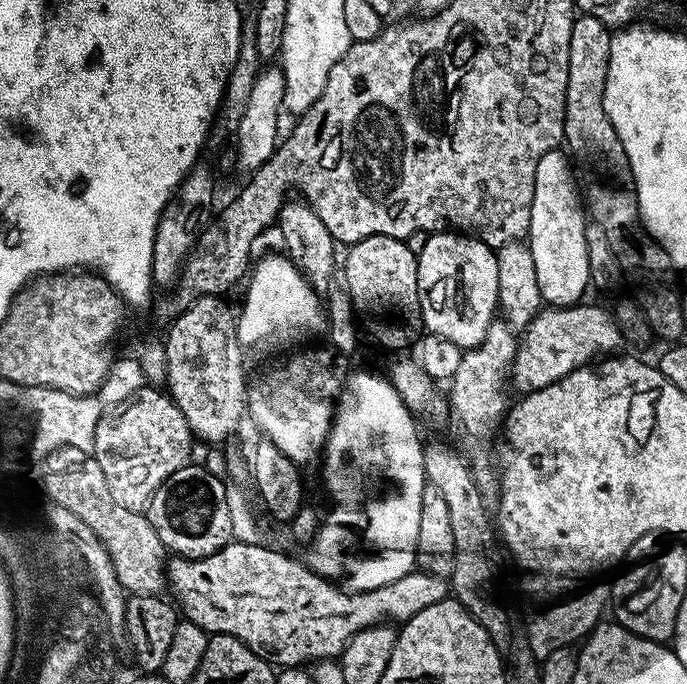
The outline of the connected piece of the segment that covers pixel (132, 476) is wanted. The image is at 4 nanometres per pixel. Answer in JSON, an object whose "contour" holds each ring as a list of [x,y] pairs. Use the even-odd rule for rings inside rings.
{"contour":[[[145,386],[140,389],[138,398],[100,421],[94,459],[98,466],[102,466],[102,474],[106,474],[106,482],[114,498],[130,510],[144,512],[158,486],[162,486],[170,474],[189,463],[192,443],[192,429],[172,397],[155,387]]]}

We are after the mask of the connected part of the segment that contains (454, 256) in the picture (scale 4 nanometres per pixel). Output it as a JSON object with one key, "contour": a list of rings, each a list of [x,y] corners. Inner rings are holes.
{"contour":[[[455,231],[433,232],[423,251],[417,255],[418,302],[423,327],[433,336],[446,338],[454,346],[465,350],[476,348],[486,338],[487,328],[498,312],[498,262],[496,253],[475,236],[457,234]]]}

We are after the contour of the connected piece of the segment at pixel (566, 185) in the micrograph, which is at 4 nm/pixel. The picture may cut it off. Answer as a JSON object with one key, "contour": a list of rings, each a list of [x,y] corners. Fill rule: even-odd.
{"contour":[[[561,149],[539,159],[535,170],[528,245],[534,257],[541,299],[551,307],[571,307],[589,289],[589,252],[586,250],[586,210],[569,155]]]}

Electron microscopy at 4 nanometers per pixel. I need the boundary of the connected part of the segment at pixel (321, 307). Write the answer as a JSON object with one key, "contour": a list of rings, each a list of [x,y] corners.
{"contour":[[[278,254],[265,255],[263,257],[265,260],[258,261],[259,259],[257,259],[246,280],[248,289],[244,292],[244,305],[241,306],[240,312],[238,308],[238,315],[234,320],[236,337],[240,347],[245,350],[251,350],[251,348],[280,348],[283,344],[296,344],[299,340],[306,339],[307,336],[316,336],[320,331],[323,333],[326,328],[326,308],[316,289],[293,266],[287,255],[274,255]]]}

